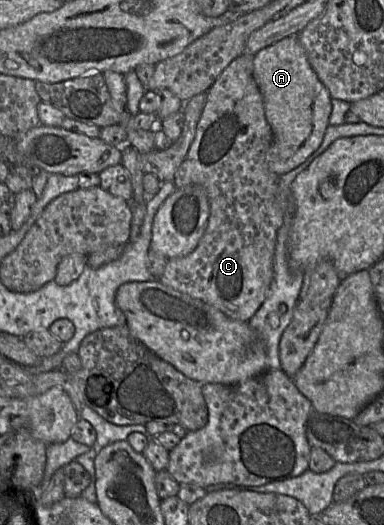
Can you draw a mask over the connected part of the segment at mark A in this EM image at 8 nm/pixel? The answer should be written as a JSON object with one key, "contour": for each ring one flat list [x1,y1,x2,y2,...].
{"contour":[[298,36,284,38,254,55,253,78,262,94,265,117,272,130,272,144,266,154,271,172,281,176,304,163,321,145,332,111,331,96,311,67]]}

